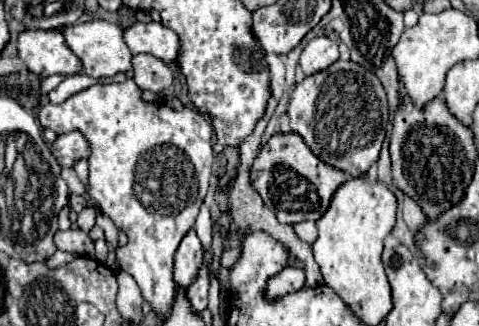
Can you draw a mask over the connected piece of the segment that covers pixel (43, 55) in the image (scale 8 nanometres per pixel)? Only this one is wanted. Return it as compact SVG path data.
M23 29L19 33L17 39L17 53L21 57L21 61L27 65L29 71L41 75L41 77L49 77L55 73L61 75L73 75L81 69L81 61L75 57L75 53L69 49L69 45L65 45L65 37L59 29Z

